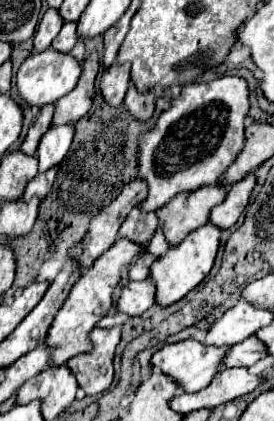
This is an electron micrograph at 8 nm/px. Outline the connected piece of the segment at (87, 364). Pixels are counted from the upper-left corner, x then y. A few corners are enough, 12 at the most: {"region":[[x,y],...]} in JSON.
{"region":[[121,325],[91,331],[93,349],[67,361],[85,395],[113,383]]}

